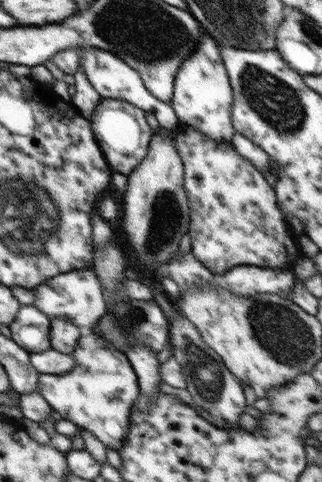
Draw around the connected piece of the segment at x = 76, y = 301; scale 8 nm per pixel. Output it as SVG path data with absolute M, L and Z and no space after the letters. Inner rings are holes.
M92 267L59 274L35 287L32 291L34 292L32 305L35 308L41 310L48 317L65 316L75 326L79 326L83 332L94 328L94 325L109 309L102 294L99 279Z

